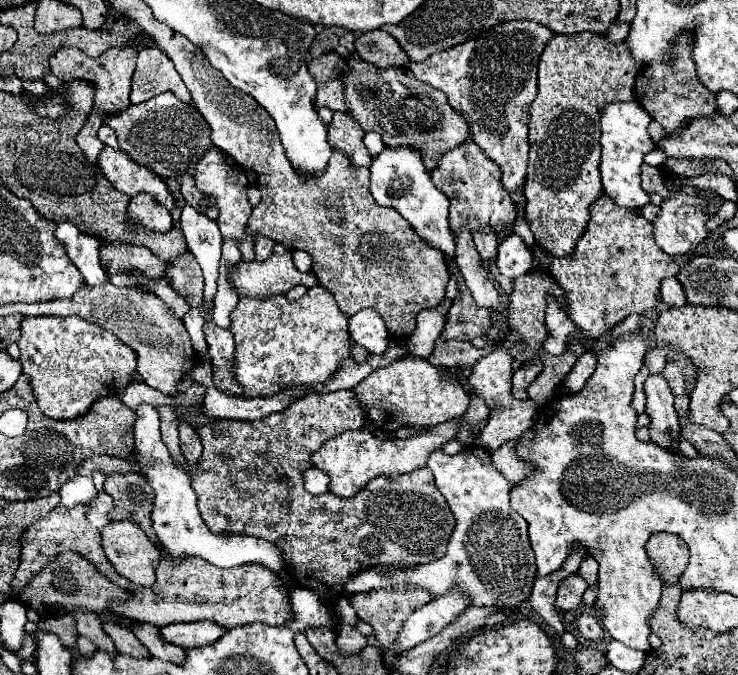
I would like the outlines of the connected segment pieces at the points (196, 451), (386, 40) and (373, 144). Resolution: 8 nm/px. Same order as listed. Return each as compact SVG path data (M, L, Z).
M180 424L180 448L190 466L196 466L202 454L202 444L188 424Z
M370 30L370 32L358 34L356 52L360 60L370 62L376 68L406 66L410 62L406 52L402 52L400 44L384 30Z
M366 132L366 134L364 134L364 146L368 148L368 152L370 152L372 156L376 156L376 154L380 154L380 152L384 150L384 142L380 140L378 132Z

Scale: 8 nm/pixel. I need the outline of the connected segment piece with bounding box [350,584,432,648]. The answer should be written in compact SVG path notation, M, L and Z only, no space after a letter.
M404 584L404 586L394 586L394 588L388 586L388 588L354 594L350 598L350 604L356 610L356 614L360 616L360 620L368 622L374 628L374 636L380 642L380 648L386 648L386 644L390 644L390 640L394 640L394 636L398 634L398 628L404 624L406 616L410 612L414 612L414 608L420 608L422 604L428 604L430 600L432 600L432 594L428 592L428 588Z

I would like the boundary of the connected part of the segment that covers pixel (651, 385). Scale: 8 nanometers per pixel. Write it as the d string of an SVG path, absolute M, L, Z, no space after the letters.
M650 374L644 382L644 394L646 394L646 412L652 418L650 422L650 438L652 442L660 444L660 448L672 450L678 454L678 450L672 448L676 434L680 432L678 426L678 414L672 406L672 392L668 382L662 374Z

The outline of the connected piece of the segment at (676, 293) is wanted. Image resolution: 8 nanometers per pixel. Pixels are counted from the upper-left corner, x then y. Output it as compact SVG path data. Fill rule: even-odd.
M672 276L672 278L664 278L660 284L660 294L662 294L662 302L676 308L686 304L686 294L682 284Z

